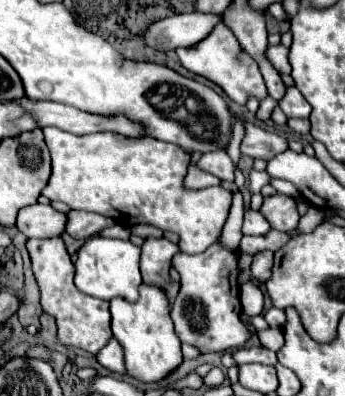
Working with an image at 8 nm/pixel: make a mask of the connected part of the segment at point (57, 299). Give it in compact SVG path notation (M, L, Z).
M61 236L45 238L45 240L27 240L27 250L33 262L33 274L41 292L43 312L51 314L57 320L61 344L81 348L89 354L97 354L101 346L105 346L107 340L111 338L109 302L87 296L81 290L77 290L77 286L73 284L73 264Z

